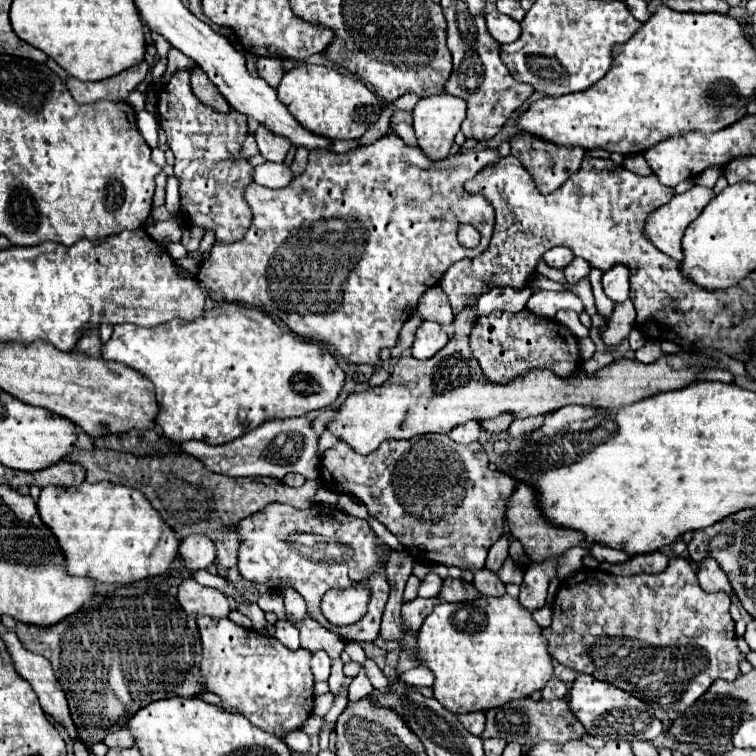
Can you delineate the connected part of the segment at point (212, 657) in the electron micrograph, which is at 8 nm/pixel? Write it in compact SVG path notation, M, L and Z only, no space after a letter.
M202 616L198 618L198 630L202 636L202 678L204 686L218 694L228 708L238 708L254 726L272 732L276 736L284 736L292 730L298 730L306 718L312 714L312 702L314 702L314 676L310 672L310 658L312 654L304 648L290 650L282 642L278 642L274 636L264 638L256 630L242 628L234 624L230 618L210 618Z

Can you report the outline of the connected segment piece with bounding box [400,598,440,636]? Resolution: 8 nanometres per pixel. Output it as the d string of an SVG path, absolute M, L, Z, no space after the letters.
M416 598L412 602L404 602L402 606L402 624L404 630L412 636L418 636L418 630L424 622L424 618L432 612L432 608L440 604L440 598Z

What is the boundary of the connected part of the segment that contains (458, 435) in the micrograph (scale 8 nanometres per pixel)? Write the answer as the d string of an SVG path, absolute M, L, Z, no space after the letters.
M466 422L464 426L458 426L454 432L450 432L448 436L460 444L470 444L470 442L476 442L480 438L480 430L482 428L478 422Z

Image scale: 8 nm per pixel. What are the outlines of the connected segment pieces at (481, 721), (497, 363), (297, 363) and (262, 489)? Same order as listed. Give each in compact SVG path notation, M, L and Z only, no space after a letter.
M470 712L470 714L462 714L458 716L460 722L464 724L464 728L474 734L474 736L480 736L482 734L482 728L486 724L486 718L484 718L484 712Z
M498 310L494 314L486 314L486 318L478 318L470 334L470 348L486 378L498 384L506 384L518 374L542 366L548 366L558 376L566 378L582 364L576 336L556 320L540 318L530 310L522 310L518 314L506 314Z
M242 304L214 306L192 322L170 320L152 328L118 324L102 348L102 358L122 362L154 382L160 408L156 426L162 434L172 442L206 440L212 446L236 440L270 418L296 418L326 408L338 398L346 380L338 360L324 346L282 330L268 314Z
M74 450L66 460L78 462L86 468L86 480L94 482L118 482L122 486L132 486L140 490L150 504L162 514L164 522L178 534L178 538L190 534L208 536L216 544L216 564L222 568L232 568L238 562L238 522L260 512L272 502L290 504L294 508L306 510L314 504L314 494L320 488L316 480L308 480L300 488L290 488L274 478L230 478L224 474L214 474L200 460L188 454L170 452L166 456L134 456L128 452L114 450Z

